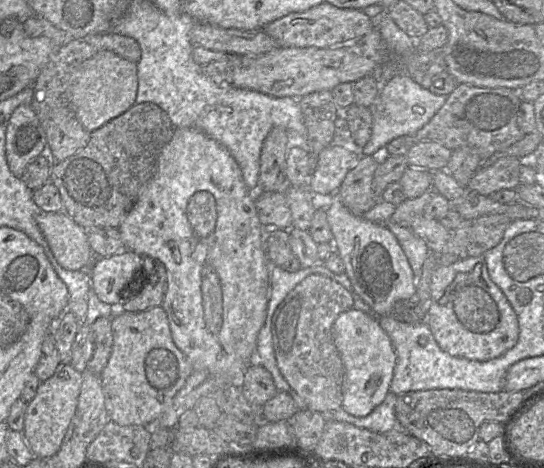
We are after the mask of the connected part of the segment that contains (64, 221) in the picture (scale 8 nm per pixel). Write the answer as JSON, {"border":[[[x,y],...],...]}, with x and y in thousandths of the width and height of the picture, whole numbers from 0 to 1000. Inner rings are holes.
{"border":[[[116,449],[74,453],[66,474],[107,564],[127,579],[167,568],[175,545],[160,511],[160,491],[138,476]]]}

